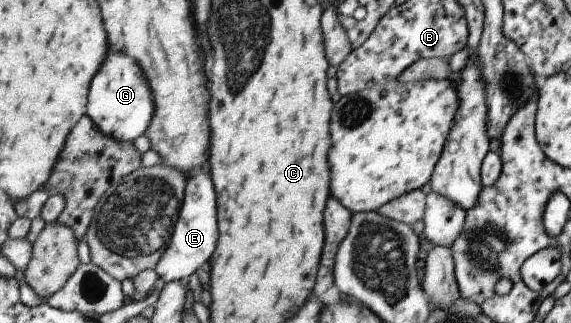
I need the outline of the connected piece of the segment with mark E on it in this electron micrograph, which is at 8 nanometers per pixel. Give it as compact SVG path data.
M199 171L193 177L188 177L184 204L179 211L177 225L173 224L173 237L164 257L159 259L157 271L161 279L168 282L186 281L189 275L197 273L199 269L207 268L213 251L217 249L219 241L219 227L217 227L217 193L209 171Z

